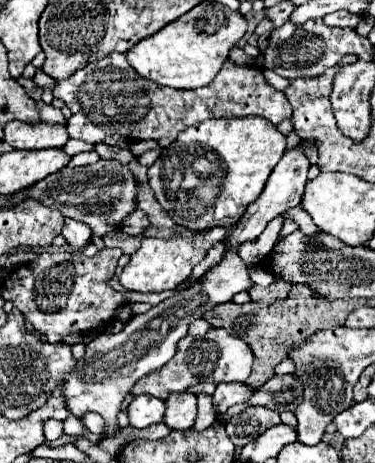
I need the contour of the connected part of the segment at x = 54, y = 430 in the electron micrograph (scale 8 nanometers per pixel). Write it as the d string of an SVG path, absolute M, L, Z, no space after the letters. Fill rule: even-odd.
M50 419L50 421L46 421L44 423L44 437L46 437L46 441L54 441L54 439L60 439L62 437L62 421L54 421L54 419Z

